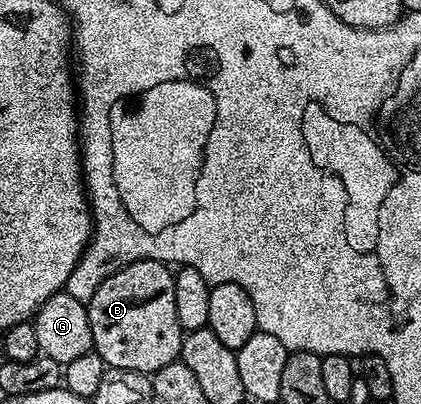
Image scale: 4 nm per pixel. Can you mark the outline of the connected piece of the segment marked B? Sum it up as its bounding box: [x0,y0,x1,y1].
[86,259,182,376]

